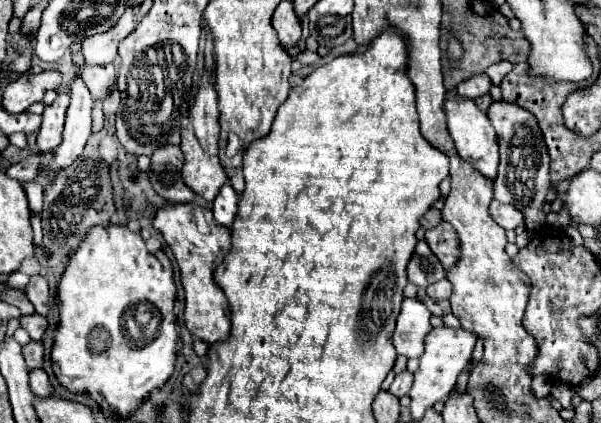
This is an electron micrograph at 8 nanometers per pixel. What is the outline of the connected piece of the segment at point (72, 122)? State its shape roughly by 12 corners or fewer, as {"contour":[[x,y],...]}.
{"contour":[[71,84],[63,142],[53,150],[49,178],[83,156],[91,136],[93,96]]}

